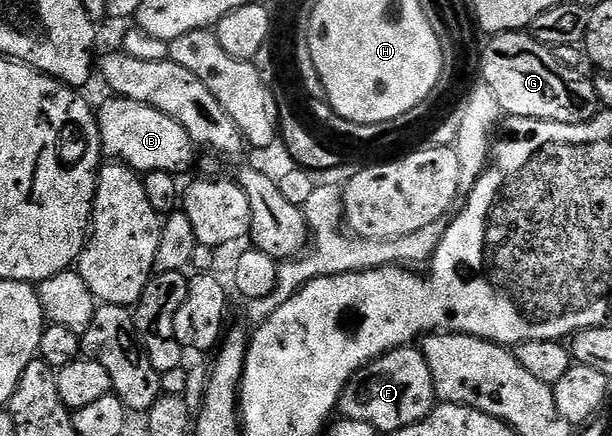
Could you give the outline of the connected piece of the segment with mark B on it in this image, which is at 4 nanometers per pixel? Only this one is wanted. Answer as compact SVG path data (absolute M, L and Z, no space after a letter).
M112 95L97 108L99 137L103 143L102 155L108 161L128 164L134 172L174 172L182 174L191 164L197 151L185 126L169 114L141 102L133 102L124 96Z

